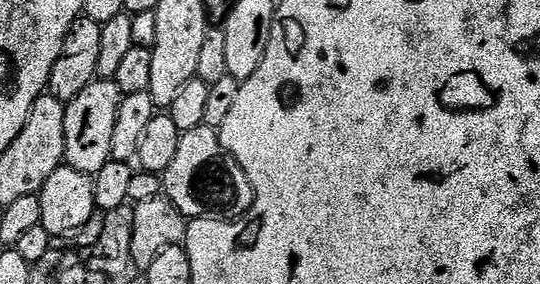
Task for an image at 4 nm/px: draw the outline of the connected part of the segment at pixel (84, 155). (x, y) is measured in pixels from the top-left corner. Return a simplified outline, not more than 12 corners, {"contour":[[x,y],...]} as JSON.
{"contour":[[91,82],[65,105],[64,162],[95,176],[112,161],[122,95]]}

